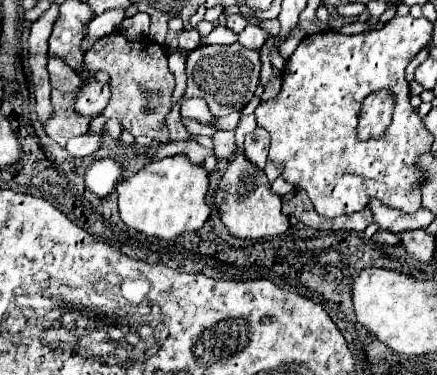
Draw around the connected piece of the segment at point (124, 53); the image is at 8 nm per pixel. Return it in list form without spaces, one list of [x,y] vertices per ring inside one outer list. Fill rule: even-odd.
[[[122,33],[106,35],[94,43],[94,47],[86,53],[86,71],[104,71],[110,75],[110,101],[102,111],[102,117],[118,119],[126,131],[132,135],[148,135],[160,143],[166,143],[168,129],[164,125],[164,117],[172,107],[172,91],[174,91],[174,75],[168,69],[168,55],[162,45],[154,39],[144,37],[142,41],[126,41]]]

